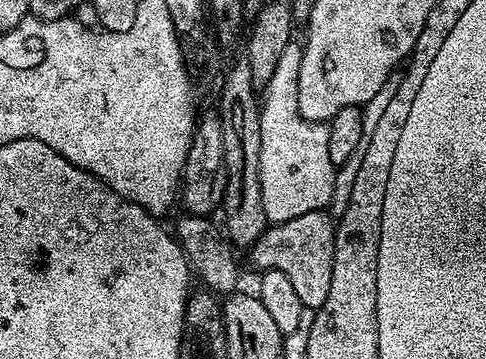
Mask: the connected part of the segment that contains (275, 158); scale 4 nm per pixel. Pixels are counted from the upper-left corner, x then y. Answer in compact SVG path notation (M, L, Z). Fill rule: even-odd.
M299 41L287 44L264 86L260 102L261 196L266 219L272 224L329 207L336 181L337 167L328 151L327 125L302 118L298 110L297 82L303 52Z

